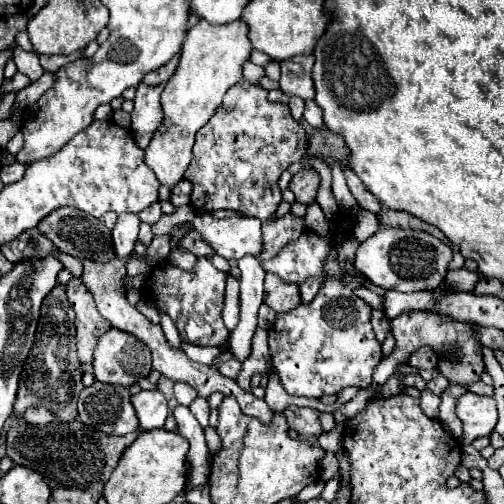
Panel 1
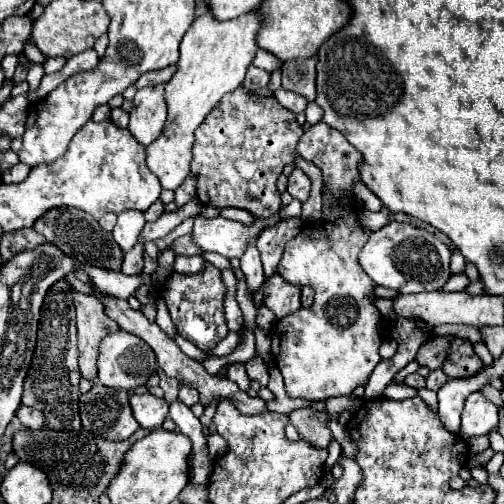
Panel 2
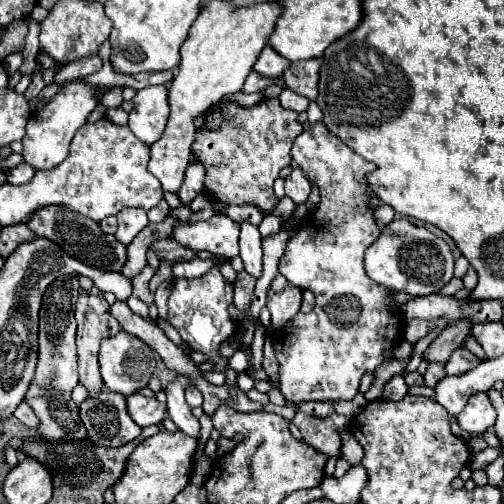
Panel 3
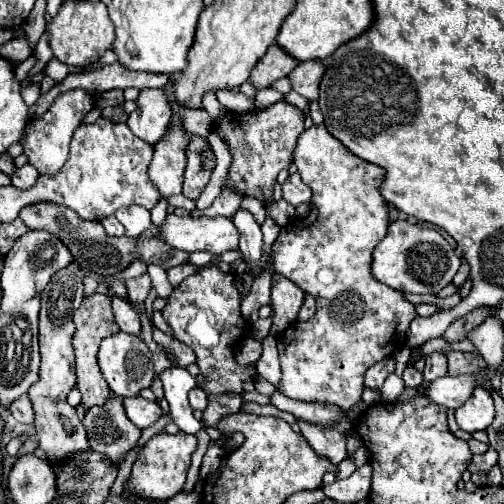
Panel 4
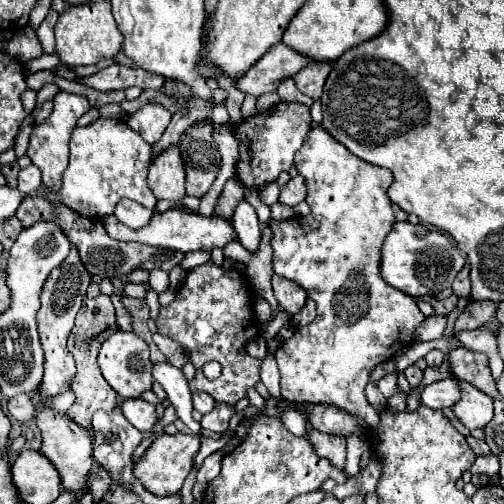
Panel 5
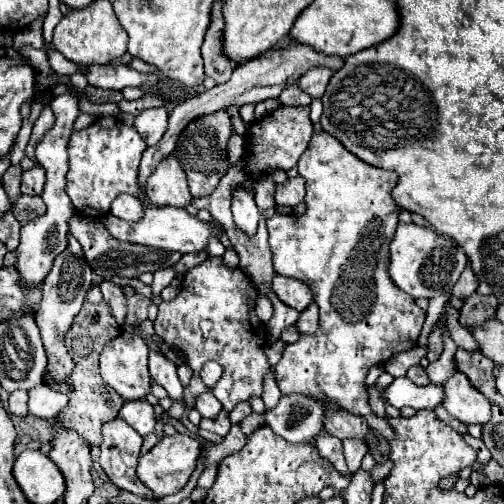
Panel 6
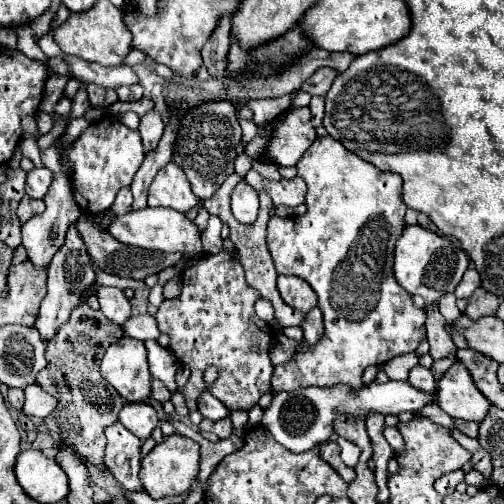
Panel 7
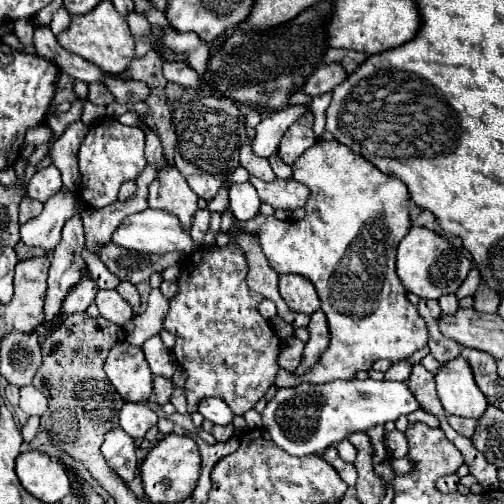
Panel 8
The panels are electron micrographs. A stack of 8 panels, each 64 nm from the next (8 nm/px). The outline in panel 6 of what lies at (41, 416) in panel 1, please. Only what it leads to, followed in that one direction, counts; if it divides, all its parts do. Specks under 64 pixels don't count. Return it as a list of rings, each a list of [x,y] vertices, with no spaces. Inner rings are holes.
[[[12,392],[8,400],[8,410],[10,414],[18,418],[26,418],[30,414],[28,412],[28,392]]]

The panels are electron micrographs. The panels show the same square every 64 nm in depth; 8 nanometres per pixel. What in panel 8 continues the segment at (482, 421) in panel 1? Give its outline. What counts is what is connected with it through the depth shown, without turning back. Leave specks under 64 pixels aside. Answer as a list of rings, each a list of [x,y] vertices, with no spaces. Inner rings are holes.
[[[464,358],[444,364],[436,376],[438,396],[448,414],[462,418],[480,418],[488,408],[488,400],[474,382]]]

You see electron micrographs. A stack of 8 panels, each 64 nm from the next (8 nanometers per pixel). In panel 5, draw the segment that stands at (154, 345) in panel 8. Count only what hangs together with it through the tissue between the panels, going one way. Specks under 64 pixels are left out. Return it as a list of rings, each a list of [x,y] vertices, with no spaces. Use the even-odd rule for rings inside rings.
[[[154,364],[152,370],[154,380],[162,384],[162,388],[168,394],[170,404],[176,408],[178,420],[184,422],[184,426],[190,432],[200,432],[200,424],[192,418],[192,402],[190,402],[190,386],[186,376],[182,374],[180,368],[172,364]]]

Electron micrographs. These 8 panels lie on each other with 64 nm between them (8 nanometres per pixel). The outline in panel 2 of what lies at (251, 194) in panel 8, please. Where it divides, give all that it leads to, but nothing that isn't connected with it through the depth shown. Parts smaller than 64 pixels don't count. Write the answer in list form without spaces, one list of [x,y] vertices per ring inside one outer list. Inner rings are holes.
[[[256,246],[248,248],[244,252],[244,256],[240,258],[240,268],[246,276],[246,286],[248,286],[248,292],[254,296],[260,286],[264,284],[264,270],[262,270],[262,262],[260,262],[260,252]]]

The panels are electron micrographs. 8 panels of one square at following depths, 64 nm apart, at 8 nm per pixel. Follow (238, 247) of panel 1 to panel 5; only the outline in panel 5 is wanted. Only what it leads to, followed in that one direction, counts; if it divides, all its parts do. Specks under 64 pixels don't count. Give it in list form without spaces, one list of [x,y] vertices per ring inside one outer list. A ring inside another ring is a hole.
[[[172,208],[166,210],[164,214],[154,214],[150,224],[130,232],[124,224],[120,224],[114,214],[101,219],[106,232],[114,240],[124,240],[124,242],[142,242],[142,244],[152,244],[152,246],[162,246],[162,248],[172,248],[180,252],[194,252],[194,250],[212,250],[212,248],[224,248],[228,242],[236,240],[236,232],[230,220],[218,218],[218,216],[200,216],[198,212],[186,212],[184,208]]]

